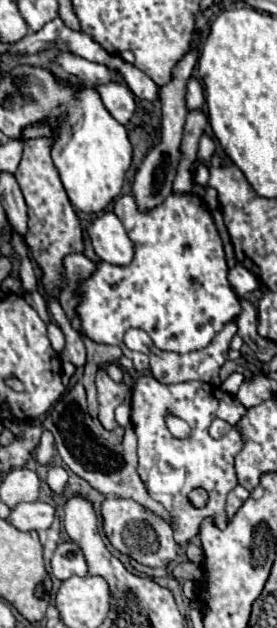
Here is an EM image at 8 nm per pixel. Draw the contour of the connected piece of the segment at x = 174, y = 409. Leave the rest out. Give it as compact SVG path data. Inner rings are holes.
M141 375L133 387L131 403L131 423L139 439L139 477L143 479L149 495L159 501L175 519L175 541L179 545L189 543L201 529L201 521L211 517L219 529L225 529L225 497L237 487L237 477L233 469L235 455L243 449L243 437L239 431L239 421L247 409L229 393L205 381L189 381L177 385L159 383L151 375ZM167 415L181 417L191 425L189 439L175 439L165 423ZM213 419L223 419L231 425L231 433L221 439L209 435L209 425ZM203 487L209 493L209 503L203 509L195 509L187 495L191 489Z

